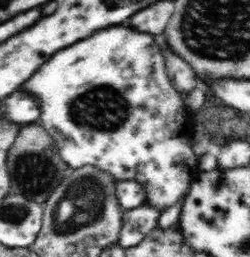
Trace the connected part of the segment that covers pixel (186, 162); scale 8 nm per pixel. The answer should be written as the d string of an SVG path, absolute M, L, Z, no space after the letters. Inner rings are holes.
M128 23L114 25L114 27L108 27L108 29L100 29L100 33L94 33L88 39L77 41L76 45L69 45L64 49L60 49L60 53L54 53L44 65L40 65L40 69L36 69L36 73L26 83L22 83L20 90L32 94L40 102L41 115L37 123L46 129L46 132L53 138L53 141L56 141L59 155L62 156L62 159L69 167L76 167L78 169L78 167L84 167L83 165L94 165L101 171L110 173L117 182L138 181L146 189L145 203L158 208L160 211L174 205L187 193L191 183L200 175L199 157L194 154L191 145L196 132L196 129L192 127L193 119L191 113L185 106L181 93L177 91L173 86L171 78L168 77L164 52L160 48L157 37L150 34L150 32L136 30L136 28L132 28Z

